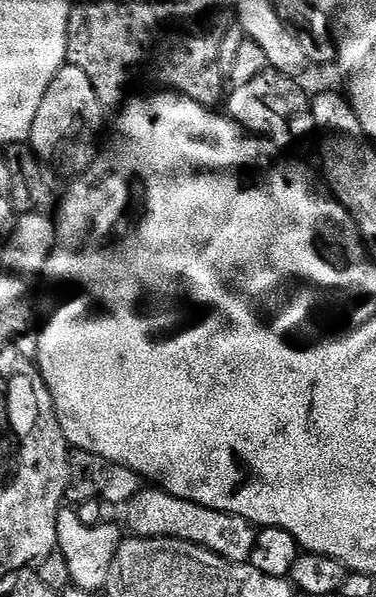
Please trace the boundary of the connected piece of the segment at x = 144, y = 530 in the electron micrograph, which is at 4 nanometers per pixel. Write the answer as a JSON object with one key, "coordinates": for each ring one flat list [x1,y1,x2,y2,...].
{"coordinates":[[141,489,127,504,129,527,142,539,182,539,206,547,221,559,232,563,249,563,255,549,258,528,243,517,216,511,198,503,175,497,160,489]]}

